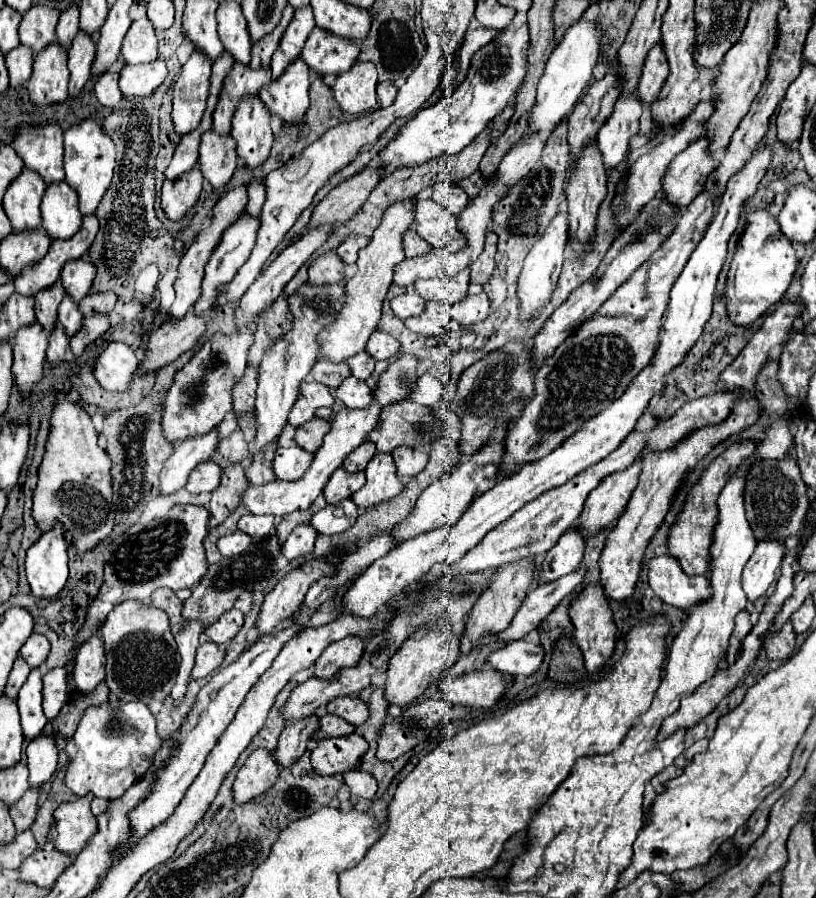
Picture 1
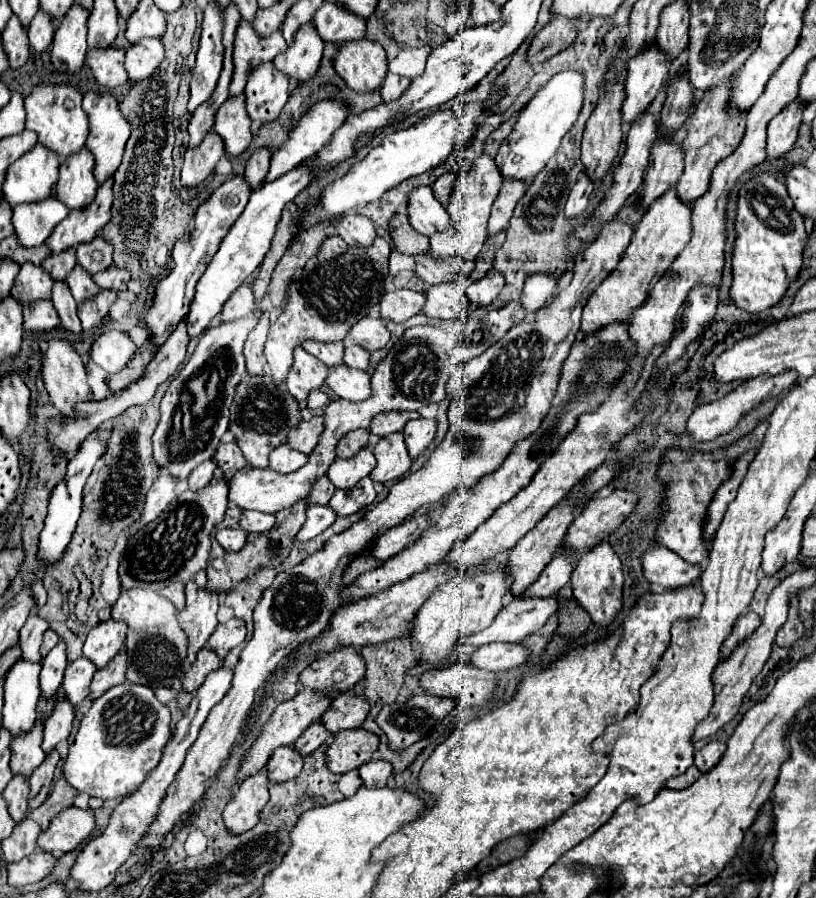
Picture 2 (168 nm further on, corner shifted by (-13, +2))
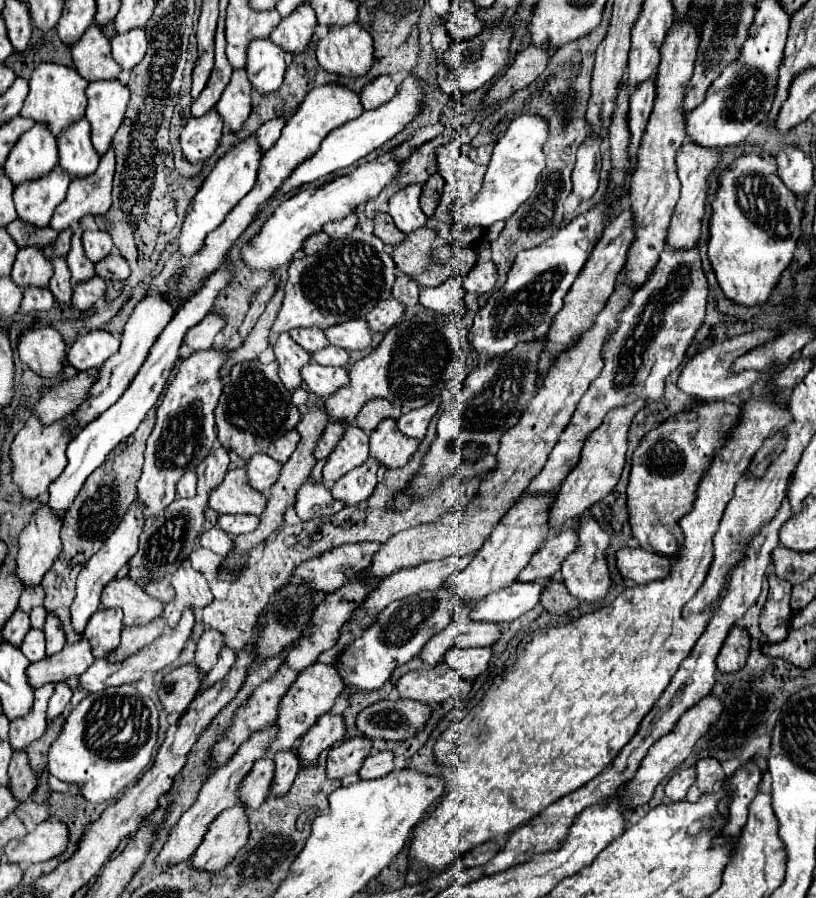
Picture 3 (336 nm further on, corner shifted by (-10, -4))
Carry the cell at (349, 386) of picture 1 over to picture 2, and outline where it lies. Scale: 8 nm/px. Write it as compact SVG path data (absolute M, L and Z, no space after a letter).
M340 365L340 369L330 369L326 385L338 397L350 399L350 401L366 401L372 395L370 373L356 371L346 365Z

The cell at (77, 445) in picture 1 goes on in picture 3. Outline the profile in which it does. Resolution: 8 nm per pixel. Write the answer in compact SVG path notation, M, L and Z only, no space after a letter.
M53 327L23 329L17 349L21 361L45 379L57 377L63 369L65 343L59 331Z

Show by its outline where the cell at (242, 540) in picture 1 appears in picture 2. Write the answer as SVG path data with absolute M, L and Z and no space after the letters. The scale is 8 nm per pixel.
M228 527L218 531L216 539L220 541L220 545L230 553L230 551L240 551L248 539L248 533L240 527Z

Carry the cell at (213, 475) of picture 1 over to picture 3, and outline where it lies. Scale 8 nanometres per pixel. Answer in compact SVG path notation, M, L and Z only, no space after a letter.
M185 471L185 475L177 481L177 495L179 497L193 497L195 495L195 487L197 487L197 481L195 481L195 473L193 471Z

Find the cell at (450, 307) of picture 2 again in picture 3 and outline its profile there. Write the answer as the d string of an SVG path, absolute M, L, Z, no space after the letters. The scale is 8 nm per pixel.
M457 275L457 277L449 277L445 283L437 287L423 287L419 295L419 303L443 315L457 311L457 315L461 317L467 311L463 297L465 297L465 289L463 289L461 277Z

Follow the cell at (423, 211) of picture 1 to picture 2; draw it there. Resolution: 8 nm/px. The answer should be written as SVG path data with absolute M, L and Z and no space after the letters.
M420 187L420 189L412 191L408 209L410 209L412 227L426 237L446 231L452 225L450 213L446 211L446 207L440 201L436 201L430 187Z

